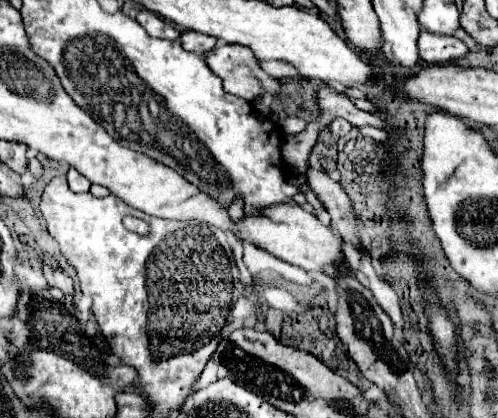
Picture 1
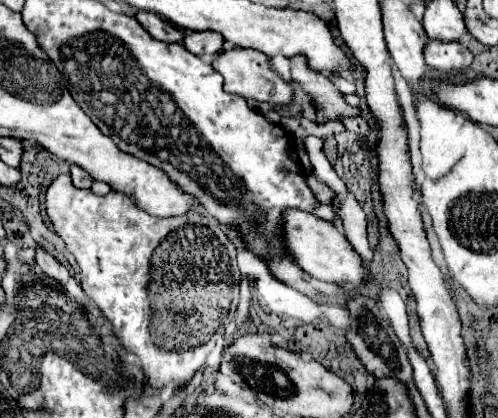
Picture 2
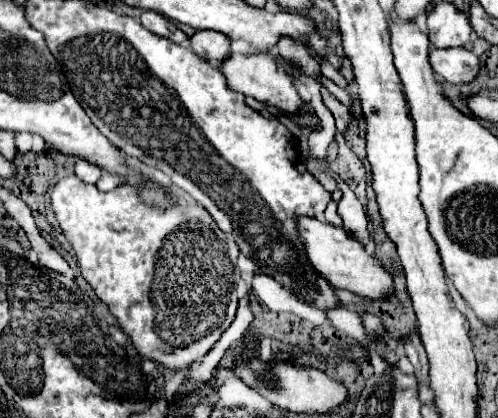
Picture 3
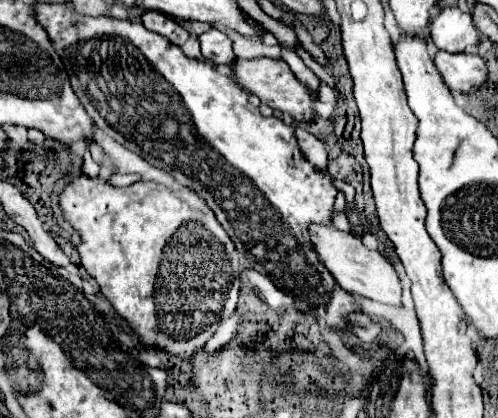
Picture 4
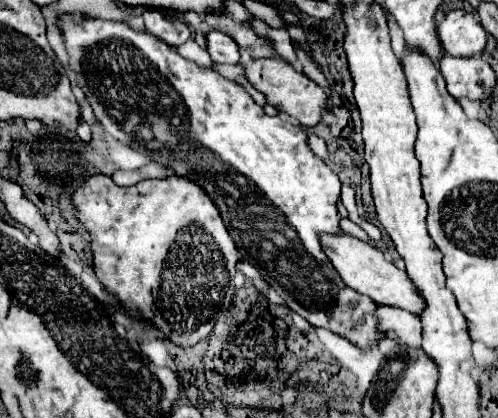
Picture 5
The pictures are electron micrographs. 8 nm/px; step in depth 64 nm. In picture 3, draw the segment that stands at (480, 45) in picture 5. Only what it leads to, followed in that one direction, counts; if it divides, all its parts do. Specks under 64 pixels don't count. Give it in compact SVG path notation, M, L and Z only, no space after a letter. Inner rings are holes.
M438 2L428 12L428 38L436 48L464 46L470 42L472 28L468 16L452 2Z

